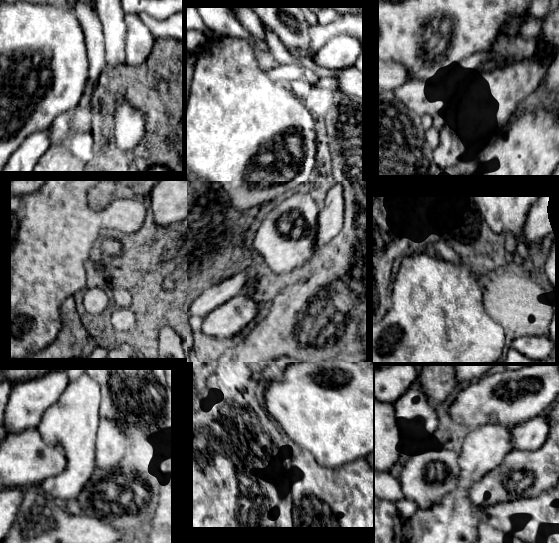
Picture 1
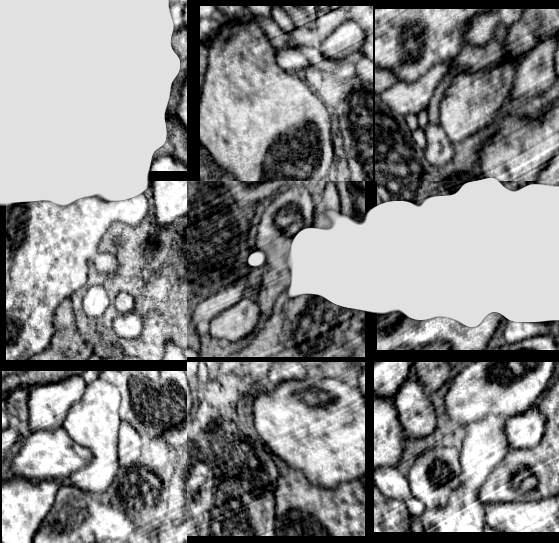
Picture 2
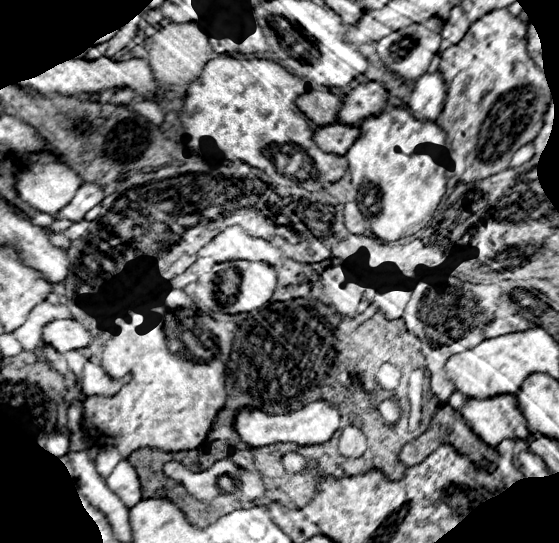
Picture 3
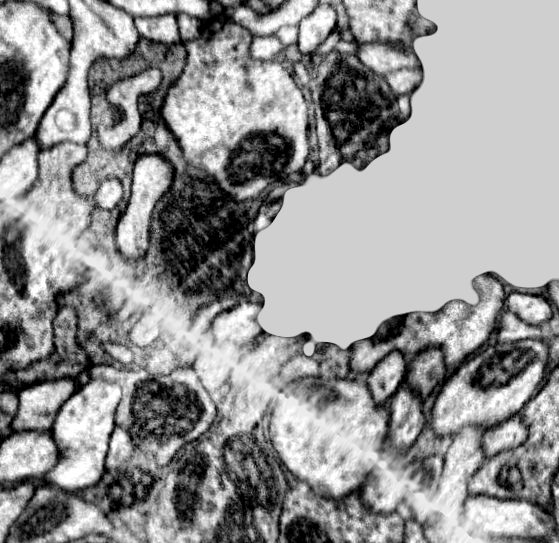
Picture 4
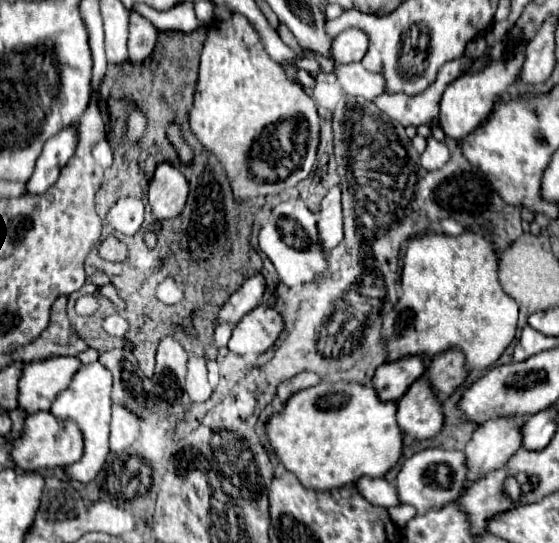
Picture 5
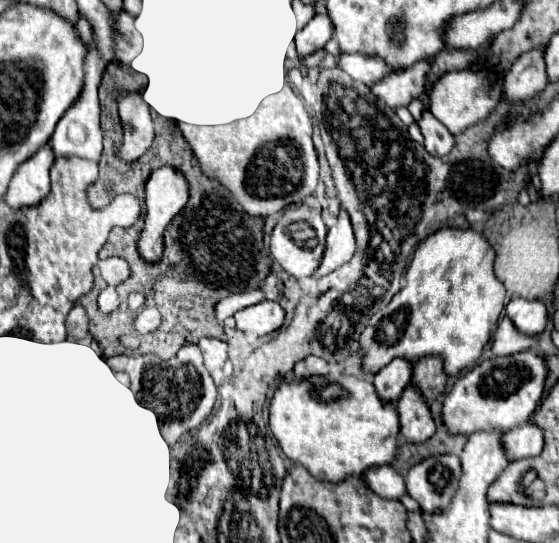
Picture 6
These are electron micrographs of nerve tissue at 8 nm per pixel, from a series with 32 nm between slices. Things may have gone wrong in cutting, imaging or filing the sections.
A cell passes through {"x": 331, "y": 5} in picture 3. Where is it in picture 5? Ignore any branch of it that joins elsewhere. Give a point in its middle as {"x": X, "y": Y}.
{"x": 539, "y": 428}

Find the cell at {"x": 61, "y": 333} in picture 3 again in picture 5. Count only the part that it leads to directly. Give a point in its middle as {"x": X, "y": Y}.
{"x": 352, "y": 47}

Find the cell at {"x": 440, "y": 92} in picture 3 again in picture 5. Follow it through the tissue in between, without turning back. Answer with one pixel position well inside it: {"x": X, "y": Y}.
{"x": 380, "y": 493}

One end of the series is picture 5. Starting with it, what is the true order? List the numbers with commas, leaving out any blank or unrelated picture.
5, 1, 2, 6, 4, 3

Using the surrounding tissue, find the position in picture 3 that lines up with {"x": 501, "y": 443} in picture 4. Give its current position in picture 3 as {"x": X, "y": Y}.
{"x": 342, "y": 0}

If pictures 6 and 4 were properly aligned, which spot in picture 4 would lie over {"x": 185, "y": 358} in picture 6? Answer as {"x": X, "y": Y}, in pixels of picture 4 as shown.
{"x": 180, "y": 377}

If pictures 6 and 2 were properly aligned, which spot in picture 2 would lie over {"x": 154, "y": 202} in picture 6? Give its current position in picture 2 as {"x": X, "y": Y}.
{"x": 160, "y": 199}

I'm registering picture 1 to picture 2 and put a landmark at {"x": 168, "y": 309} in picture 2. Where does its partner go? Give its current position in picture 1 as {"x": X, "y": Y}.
{"x": 164, "y": 302}

